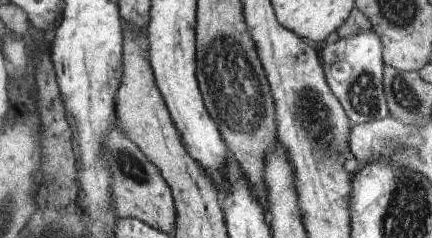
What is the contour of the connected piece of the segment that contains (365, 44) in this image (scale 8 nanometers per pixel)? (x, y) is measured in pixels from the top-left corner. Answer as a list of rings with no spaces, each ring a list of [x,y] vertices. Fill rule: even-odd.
[[[374,28],[371,31],[354,32],[346,39],[339,38],[337,42],[327,45],[322,50],[322,60],[327,82],[342,102],[353,126],[390,115],[384,87],[387,65],[384,61],[384,44]]]

